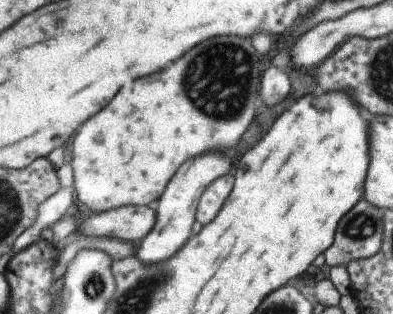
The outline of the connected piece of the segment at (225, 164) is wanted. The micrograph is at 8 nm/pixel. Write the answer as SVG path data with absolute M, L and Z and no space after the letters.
M208 152L200 154L196 158L188 158L175 170L162 194L156 199L154 226L137 244L138 250L136 250L135 256L142 264L154 265L156 262L162 262L184 246L184 242L191 236L190 230L192 230L192 222L195 220L195 210L200 194L210 182L230 172L233 168L230 164L231 156L230 152L228 154Z

